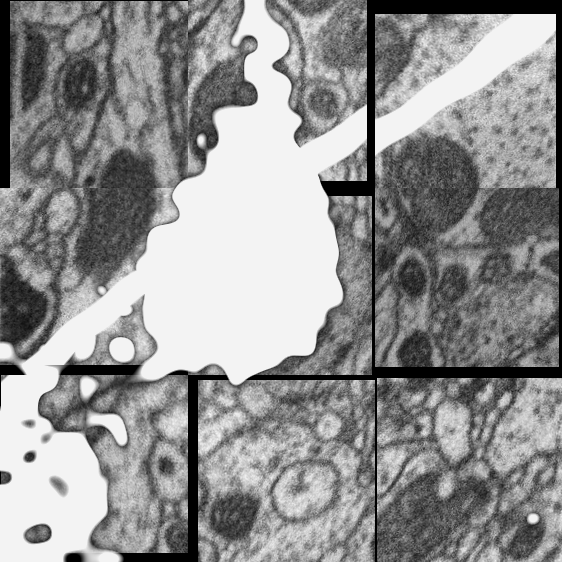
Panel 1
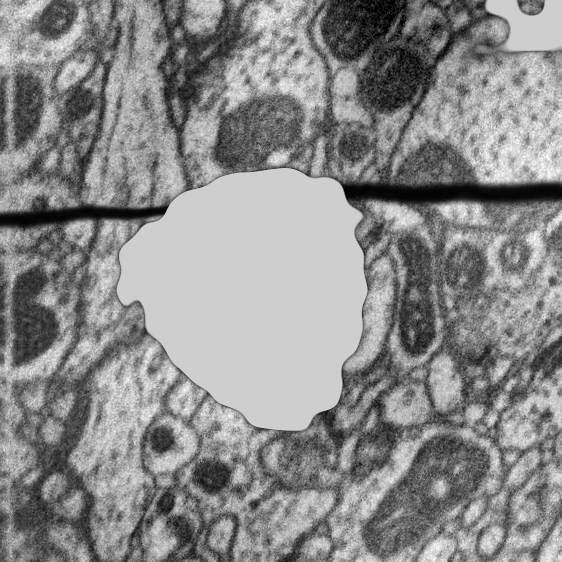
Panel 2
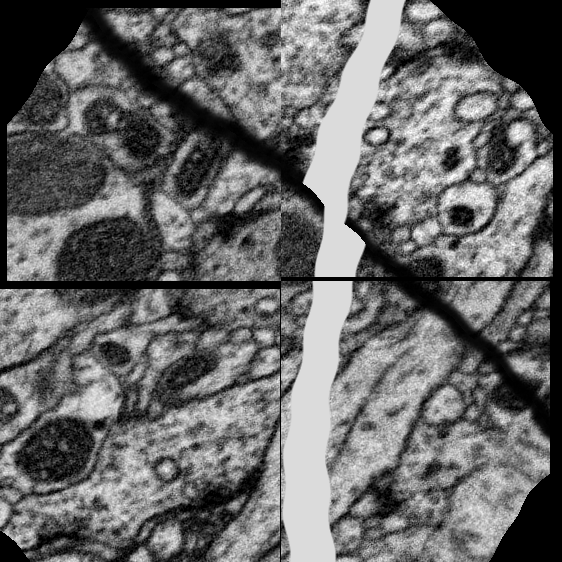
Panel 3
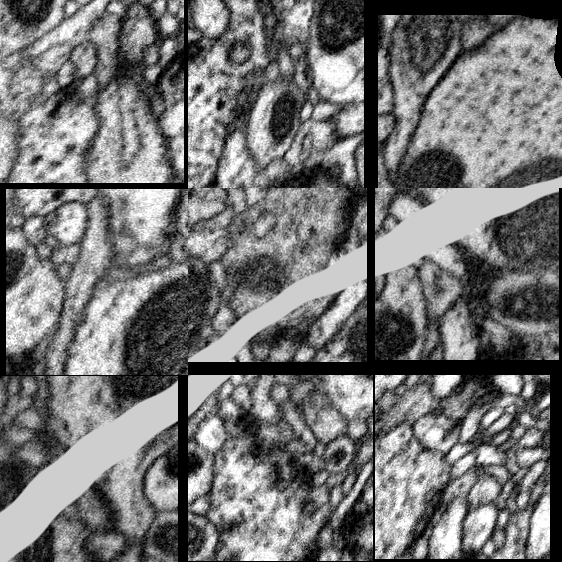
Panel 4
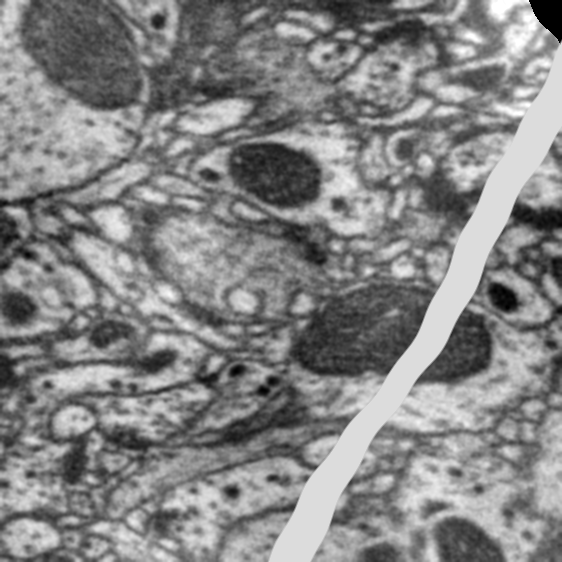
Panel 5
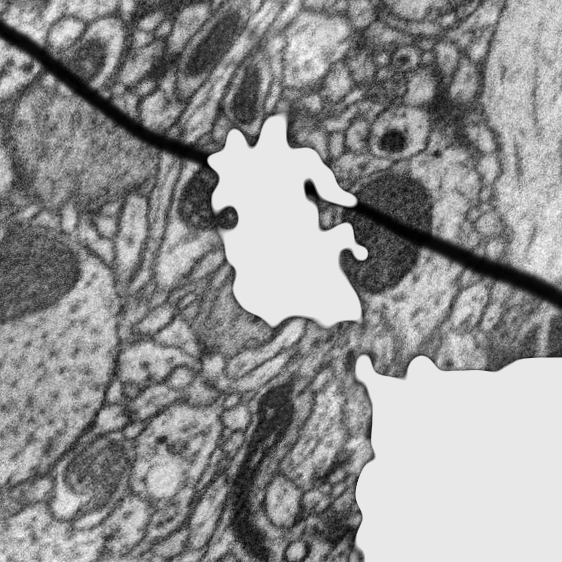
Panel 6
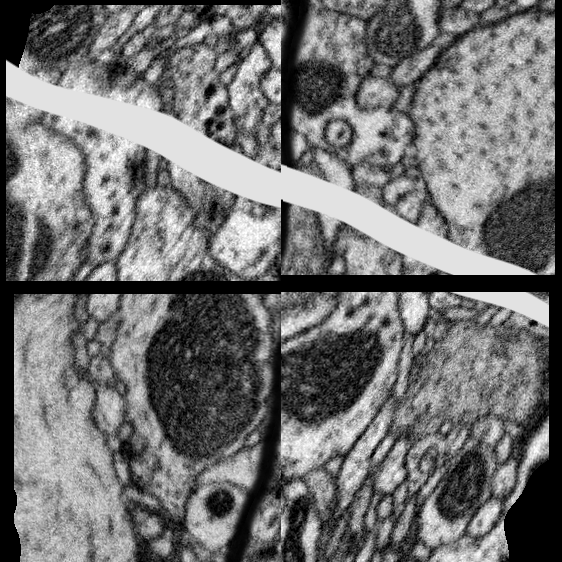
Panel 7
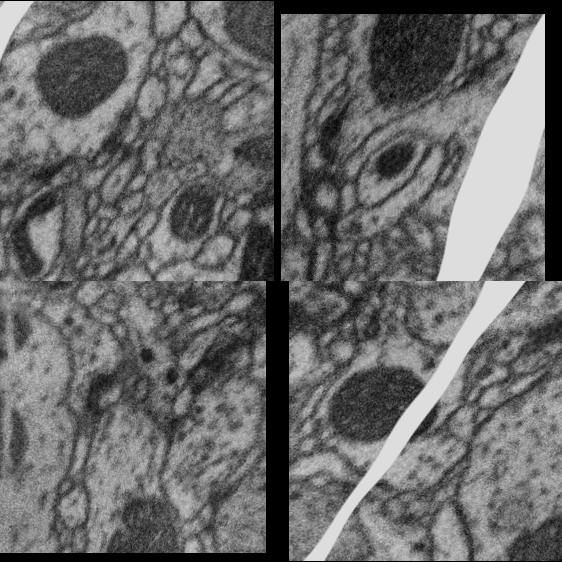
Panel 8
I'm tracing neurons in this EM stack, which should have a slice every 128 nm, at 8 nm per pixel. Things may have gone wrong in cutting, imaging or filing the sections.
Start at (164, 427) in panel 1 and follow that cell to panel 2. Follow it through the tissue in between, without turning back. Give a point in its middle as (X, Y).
(186, 401)

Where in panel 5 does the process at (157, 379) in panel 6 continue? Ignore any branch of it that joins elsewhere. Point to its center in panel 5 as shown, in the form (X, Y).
(113, 220)

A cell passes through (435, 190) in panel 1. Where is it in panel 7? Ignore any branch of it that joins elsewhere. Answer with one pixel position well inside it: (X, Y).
(533, 148)

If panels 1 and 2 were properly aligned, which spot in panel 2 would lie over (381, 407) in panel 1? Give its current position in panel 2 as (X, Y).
(376, 377)

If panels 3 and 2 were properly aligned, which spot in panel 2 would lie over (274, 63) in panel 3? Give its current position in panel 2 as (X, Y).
(402, 485)

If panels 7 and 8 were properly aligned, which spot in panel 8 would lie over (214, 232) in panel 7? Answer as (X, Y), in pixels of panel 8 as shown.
(168, 471)

